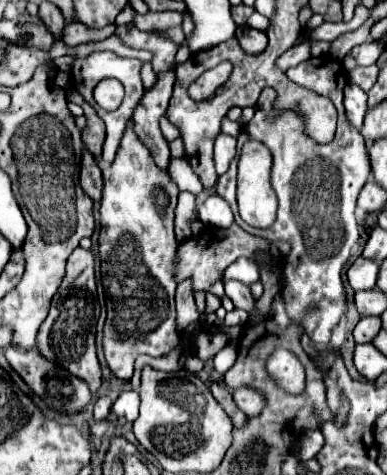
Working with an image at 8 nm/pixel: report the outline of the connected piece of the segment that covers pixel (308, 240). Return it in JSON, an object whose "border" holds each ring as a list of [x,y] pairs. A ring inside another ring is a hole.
{"border":[[[321,55],[321,57],[311,57],[303,63],[299,63],[297,67],[291,67],[287,71],[289,81],[315,91],[317,95],[329,97],[333,101],[333,105],[339,111],[339,121],[337,121],[337,133],[335,139],[327,145],[319,145],[315,143],[307,133],[305,133],[305,117],[293,109],[285,109],[279,117],[269,119],[269,113],[273,111],[273,103],[277,99],[277,91],[273,87],[265,87],[261,91],[259,101],[255,103],[255,117],[247,123],[245,133],[239,133],[239,143],[237,143],[237,151],[243,147],[243,143],[247,139],[255,139],[261,141],[263,145],[267,145],[267,149],[273,155],[273,165],[271,165],[271,185],[279,197],[279,213],[277,213],[277,221],[275,225],[271,225],[269,229],[255,229],[247,223],[241,221],[239,213],[237,213],[237,201],[235,201],[235,177],[237,177],[237,157],[231,161],[231,167],[225,175],[219,177],[217,181],[217,193],[229,203],[229,207],[235,213],[235,221],[239,227],[243,227],[247,233],[257,235],[267,239],[269,243],[275,241],[287,241],[291,245],[289,255],[283,259],[283,287],[281,287],[281,295],[285,301],[285,309],[287,315],[291,317],[293,323],[299,323],[299,327],[303,327],[303,331],[317,343],[329,343],[331,339],[331,329],[339,323],[339,317],[345,313],[345,289],[343,289],[343,279],[341,279],[341,271],[343,265],[347,263],[349,255],[351,255],[351,247],[353,243],[359,239],[359,227],[357,227],[357,219],[355,219],[355,203],[357,203],[357,195],[363,189],[365,181],[369,179],[369,155],[365,149],[365,139],[361,137],[359,131],[355,131],[355,127],[351,127],[347,123],[347,115],[343,109],[343,87],[347,85],[347,71],[343,69],[343,65],[333,59],[331,55]]]}

